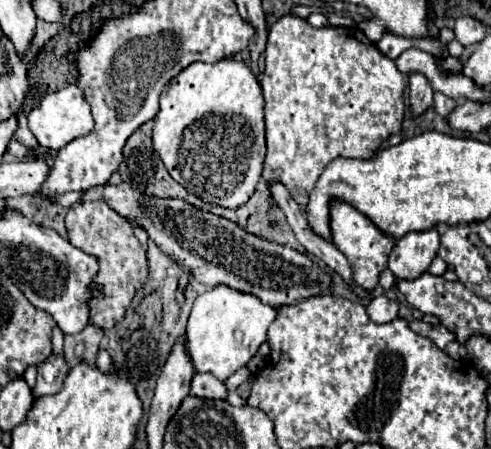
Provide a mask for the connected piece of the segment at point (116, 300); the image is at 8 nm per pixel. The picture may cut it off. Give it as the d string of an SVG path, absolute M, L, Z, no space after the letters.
M102 199L72 205L66 215L66 231L68 231L68 241L74 247L98 259L100 265L98 275L90 283L90 291L92 291L92 297L88 301L90 323L98 325L100 329L110 329L124 317L136 291L142 289L148 281L146 251L140 245L140 241L134 237L130 221L126 217L120 217Z

